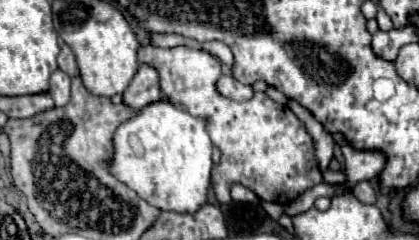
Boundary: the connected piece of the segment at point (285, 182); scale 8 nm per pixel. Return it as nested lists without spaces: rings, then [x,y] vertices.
[[[140,47],[140,61],[154,65],[160,73],[160,85],[162,91],[170,97],[172,103],[178,107],[186,109],[192,117],[198,117],[206,121],[206,131],[216,147],[222,151],[220,163],[214,167],[212,173],[212,185],[216,191],[216,197],[220,203],[230,201],[230,185],[232,183],[242,183],[244,187],[252,189],[258,197],[266,201],[276,201],[280,205],[288,205],[294,197],[298,197],[302,191],[314,187],[316,183],[322,181],[322,173],[318,169],[318,161],[314,157],[314,141],[308,135],[304,123],[286,107],[270,97],[266,93],[254,93],[252,99],[248,101],[232,101],[224,99],[216,91],[216,79],[220,77],[220,63],[214,55],[198,49],[188,49],[188,47],[174,47],[174,49],[162,49],[162,47]]]

